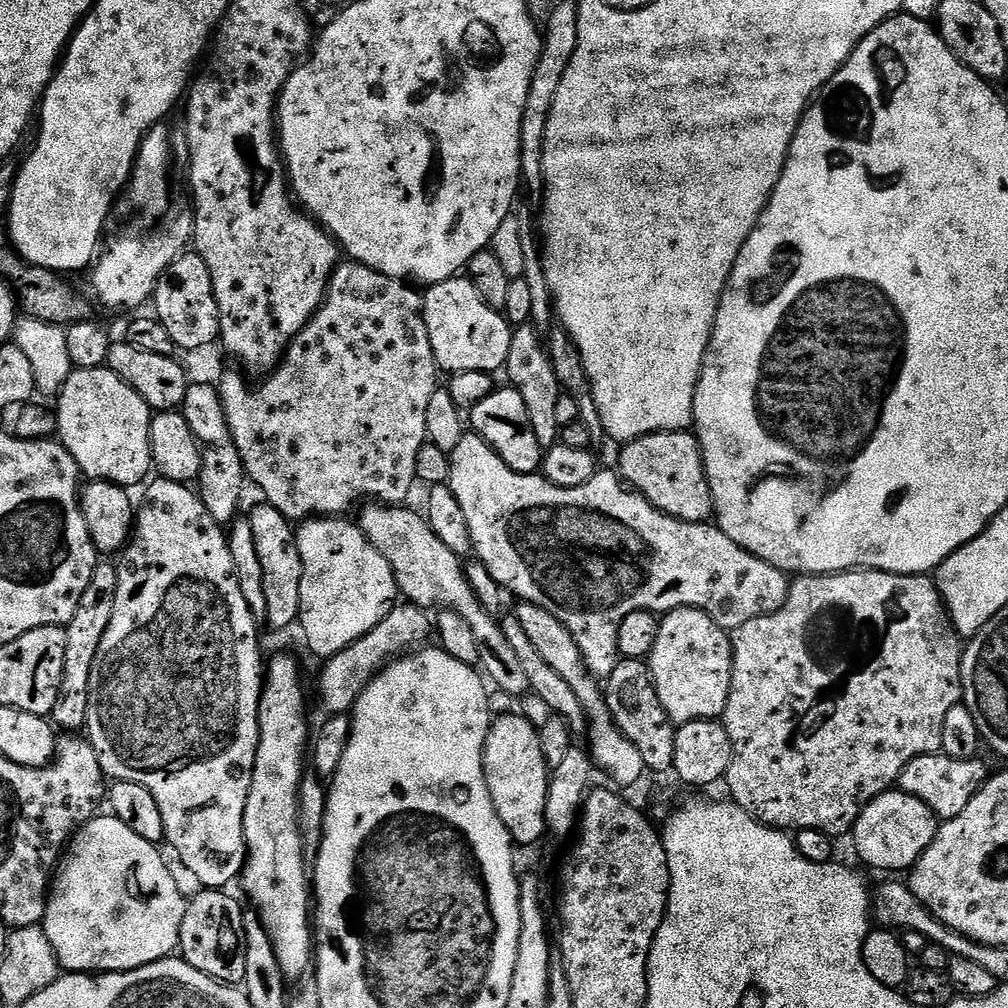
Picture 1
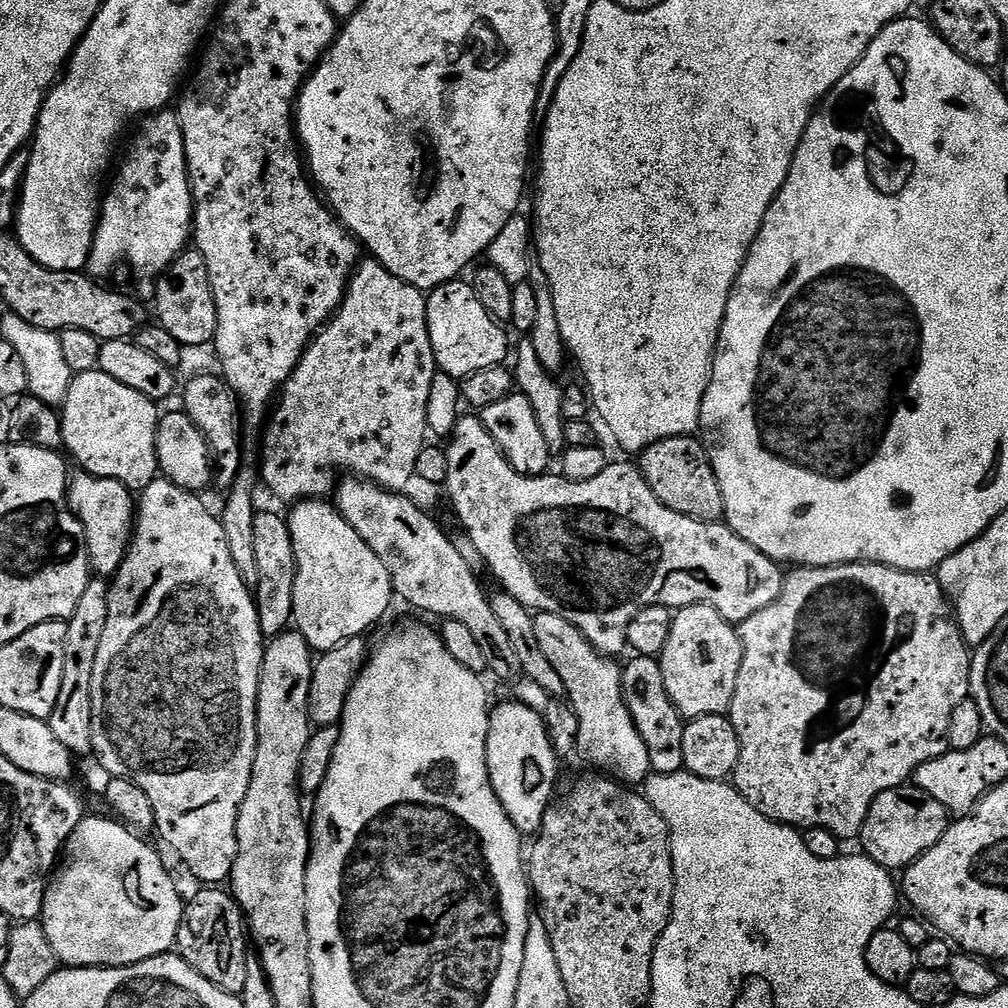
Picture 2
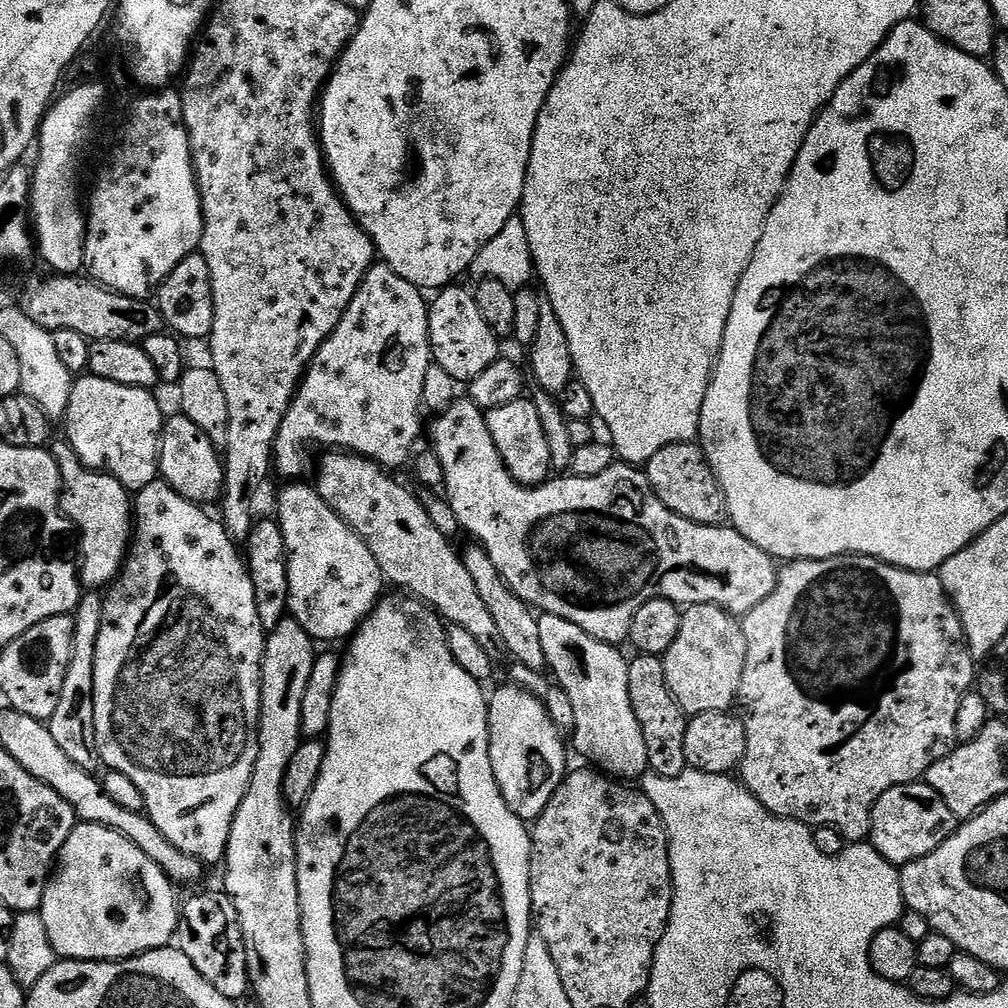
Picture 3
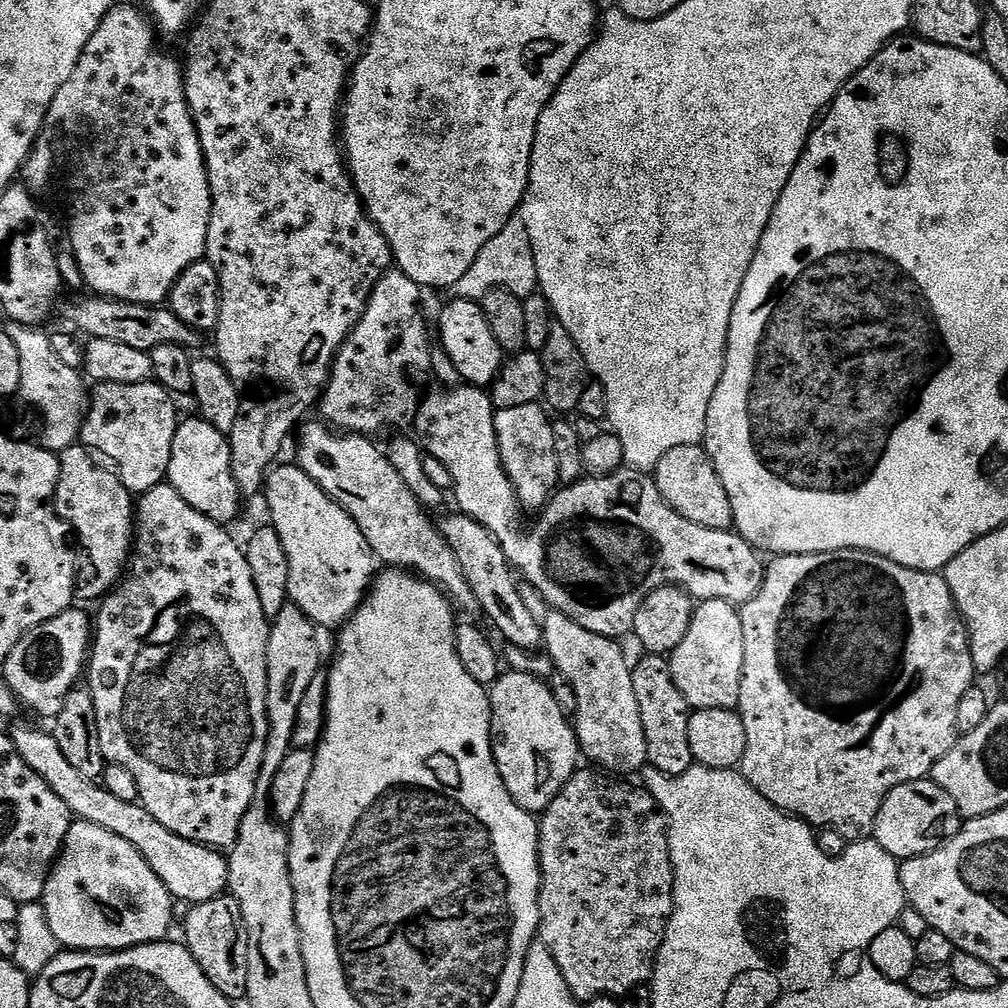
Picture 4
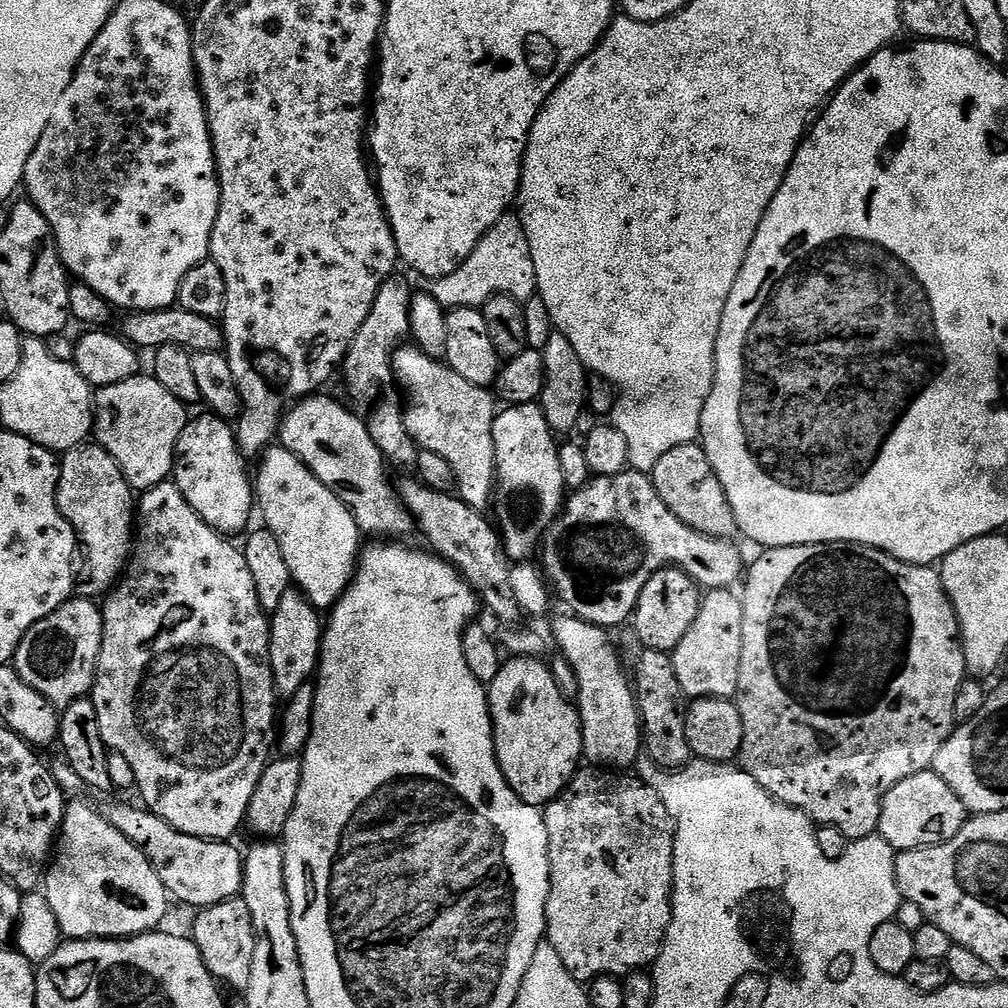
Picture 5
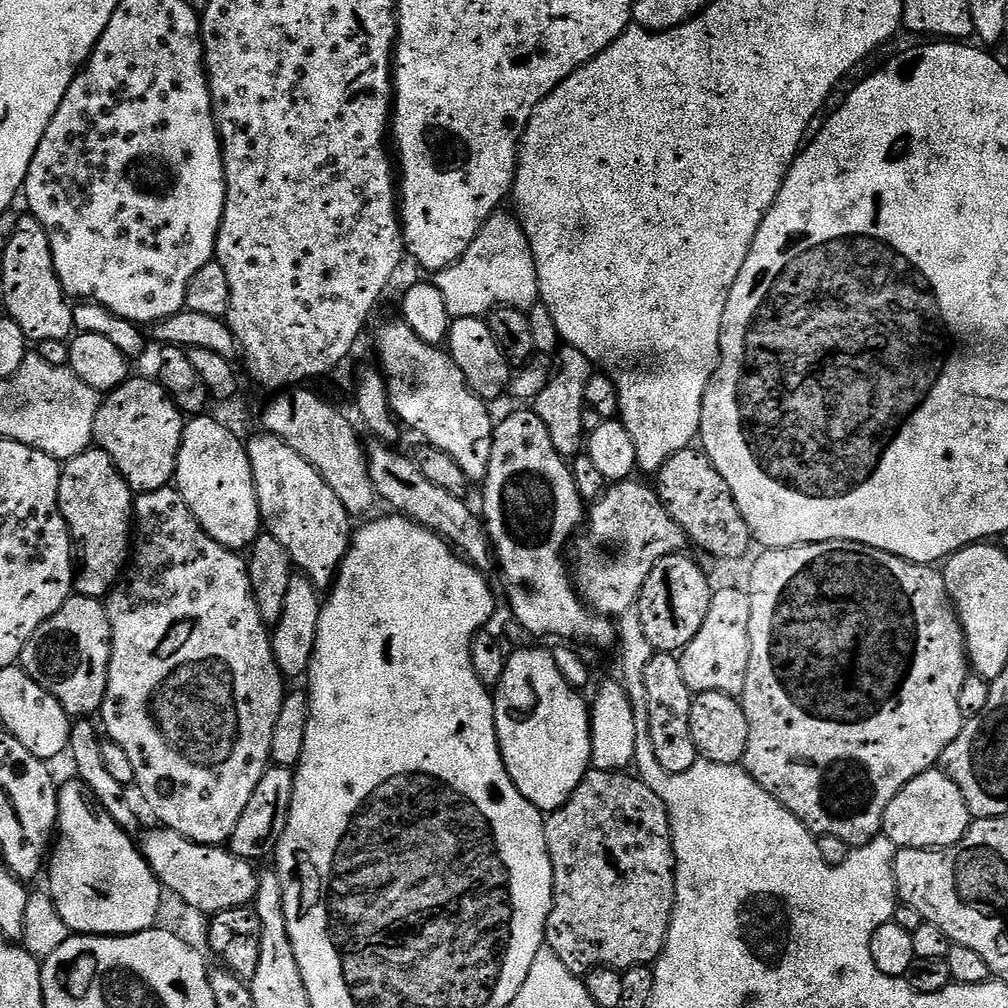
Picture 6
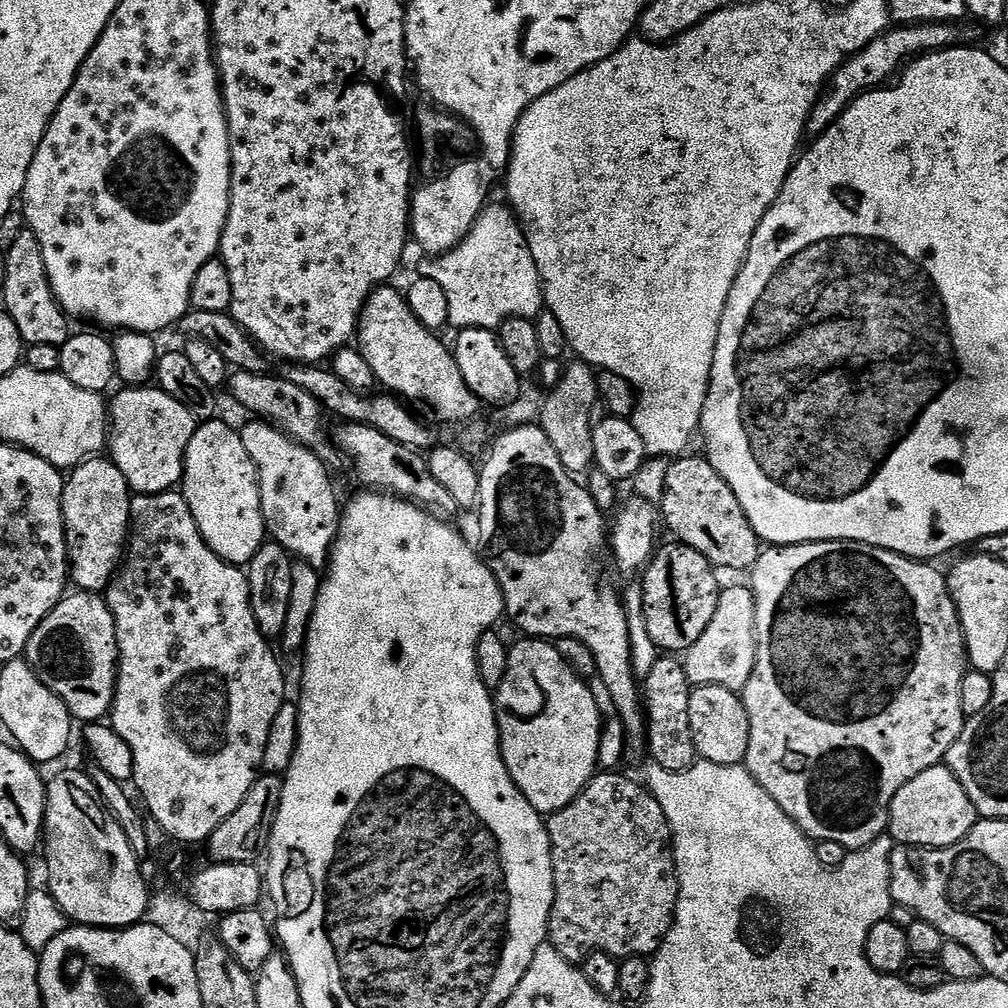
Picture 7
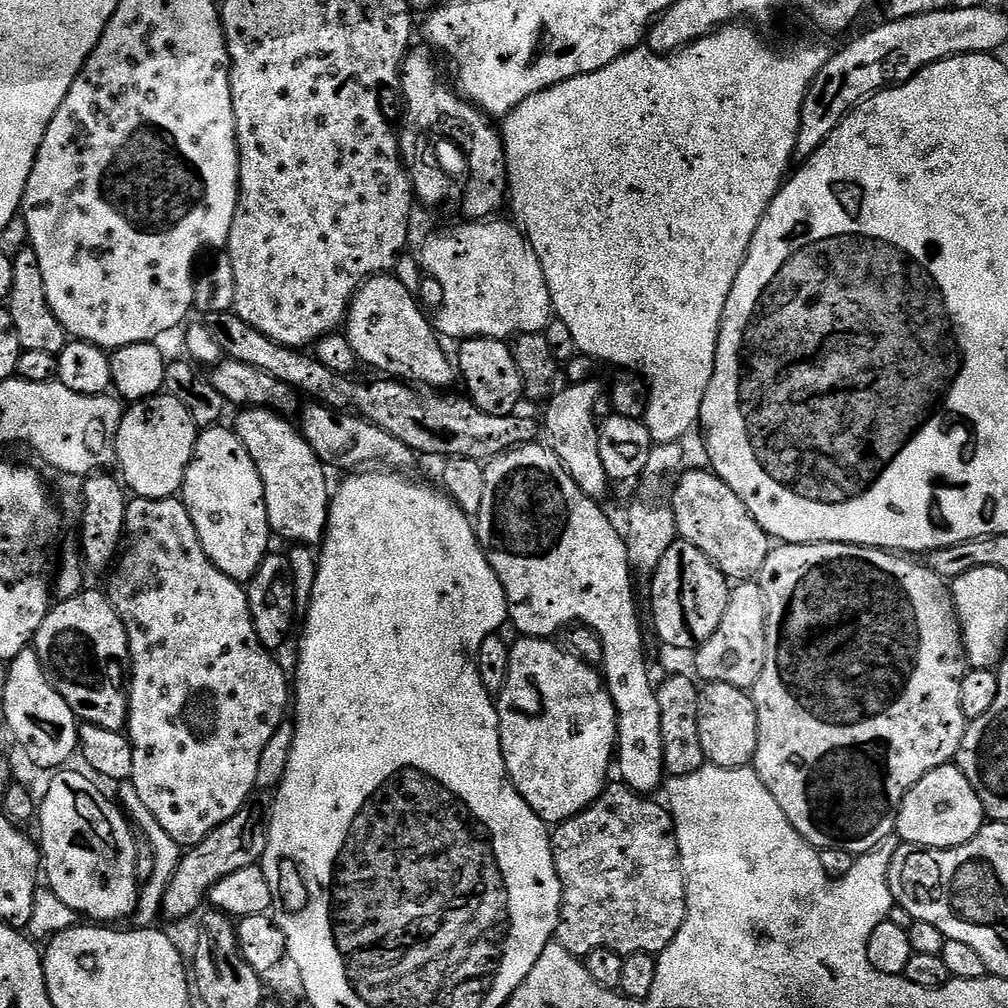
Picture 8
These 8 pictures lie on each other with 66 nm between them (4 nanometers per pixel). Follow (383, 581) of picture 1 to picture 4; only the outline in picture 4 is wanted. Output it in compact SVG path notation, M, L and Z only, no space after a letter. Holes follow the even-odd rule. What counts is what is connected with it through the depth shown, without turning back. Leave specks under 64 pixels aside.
M280 462L269 472L262 489L268 495L268 512L272 515L270 527L282 538L282 550L286 550L286 562L290 566L290 582L288 583L288 599L296 604L306 618L316 623L317 629L339 629L348 623L348 619L360 608L360 603L368 595L374 577L378 572L378 561L373 556L366 542L364 532L350 518L350 514L310 474L300 469L299 463L284 464Z

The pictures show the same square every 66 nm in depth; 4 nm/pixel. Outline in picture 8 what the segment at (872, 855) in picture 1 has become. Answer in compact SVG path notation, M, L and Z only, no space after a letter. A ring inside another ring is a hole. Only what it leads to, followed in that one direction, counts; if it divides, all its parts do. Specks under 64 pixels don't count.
M955 764L930 770L905 794L896 815L895 835L917 848L957 848L973 840L986 823L984 807L966 774Z

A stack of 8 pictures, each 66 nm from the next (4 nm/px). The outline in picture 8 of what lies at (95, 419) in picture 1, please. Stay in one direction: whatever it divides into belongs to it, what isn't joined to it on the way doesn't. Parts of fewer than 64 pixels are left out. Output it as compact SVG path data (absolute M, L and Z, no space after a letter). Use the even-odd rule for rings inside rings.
M157 394L129 403L120 417L116 435L116 464L127 491L141 500L175 497L183 489L197 435L198 429L190 410L186 410L178 398Z

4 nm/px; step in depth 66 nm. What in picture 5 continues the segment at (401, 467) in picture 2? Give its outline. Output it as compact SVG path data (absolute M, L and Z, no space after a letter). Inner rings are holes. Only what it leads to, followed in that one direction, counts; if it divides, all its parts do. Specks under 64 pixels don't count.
M389 278L378 290L374 298L374 306L366 318L366 322L352 339L342 365L342 376L348 379L348 388L360 400L375 401L387 389L388 383L393 383L392 356L397 348L409 339L411 324L410 310L413 289L408 289L397 278Z

